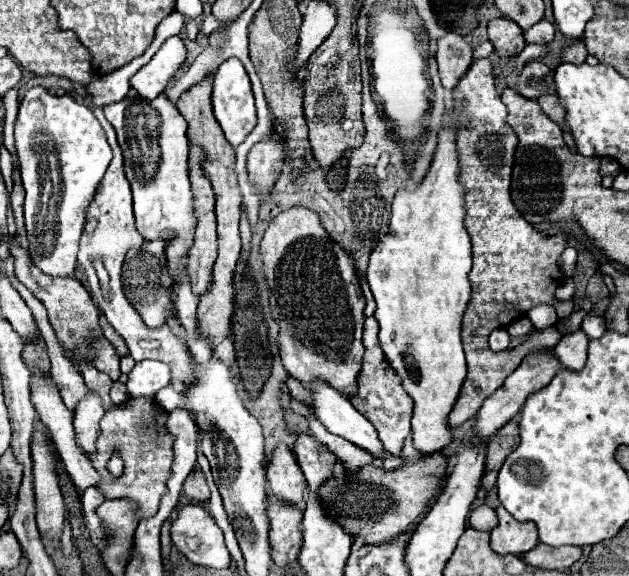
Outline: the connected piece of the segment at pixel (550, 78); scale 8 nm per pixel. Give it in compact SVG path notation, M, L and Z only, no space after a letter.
M528 62L518 76L518 94L528 100L536 100L546 94L556 94L554 72L544 62Z

